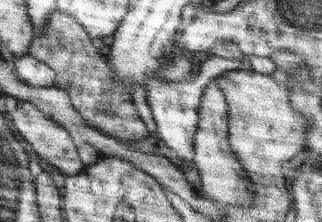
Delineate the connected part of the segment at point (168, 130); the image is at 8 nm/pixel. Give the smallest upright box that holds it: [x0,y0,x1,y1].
[145,53,252,164]

